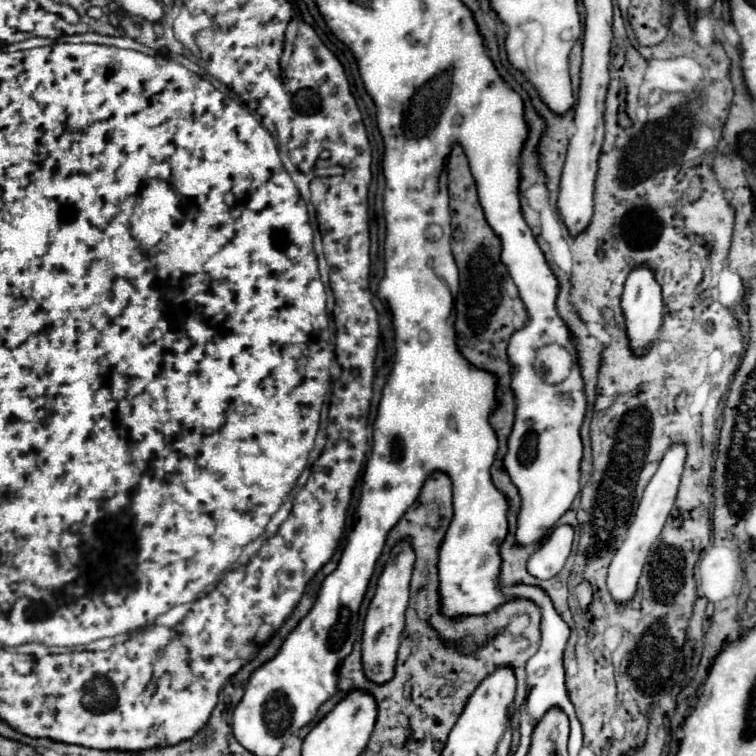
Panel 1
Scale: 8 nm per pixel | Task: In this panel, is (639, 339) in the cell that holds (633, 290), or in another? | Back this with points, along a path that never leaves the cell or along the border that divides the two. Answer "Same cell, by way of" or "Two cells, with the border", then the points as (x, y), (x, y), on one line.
Same cell, by way of (631, 306)

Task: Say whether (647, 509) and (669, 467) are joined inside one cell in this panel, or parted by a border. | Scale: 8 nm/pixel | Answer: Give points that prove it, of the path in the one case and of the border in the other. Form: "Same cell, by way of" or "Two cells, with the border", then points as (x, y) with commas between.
Same cell, by way of (655, 488)

